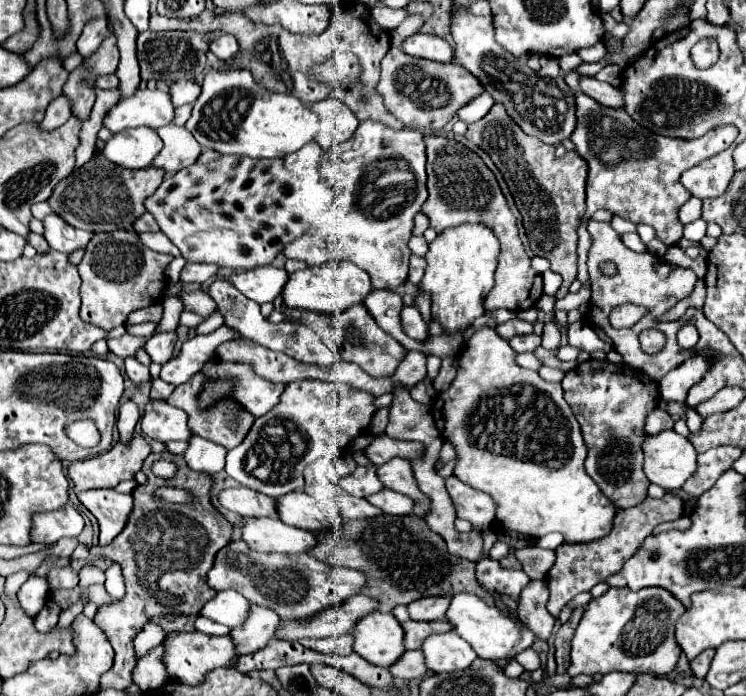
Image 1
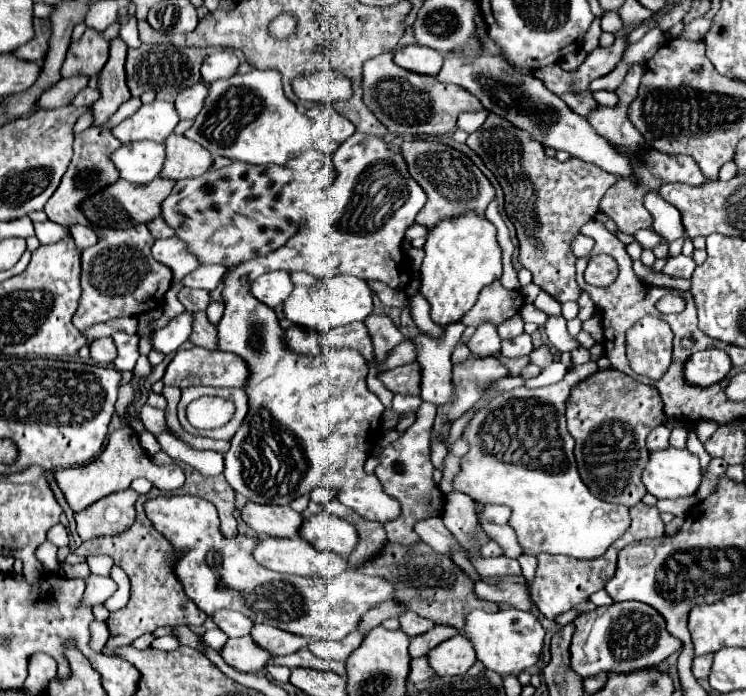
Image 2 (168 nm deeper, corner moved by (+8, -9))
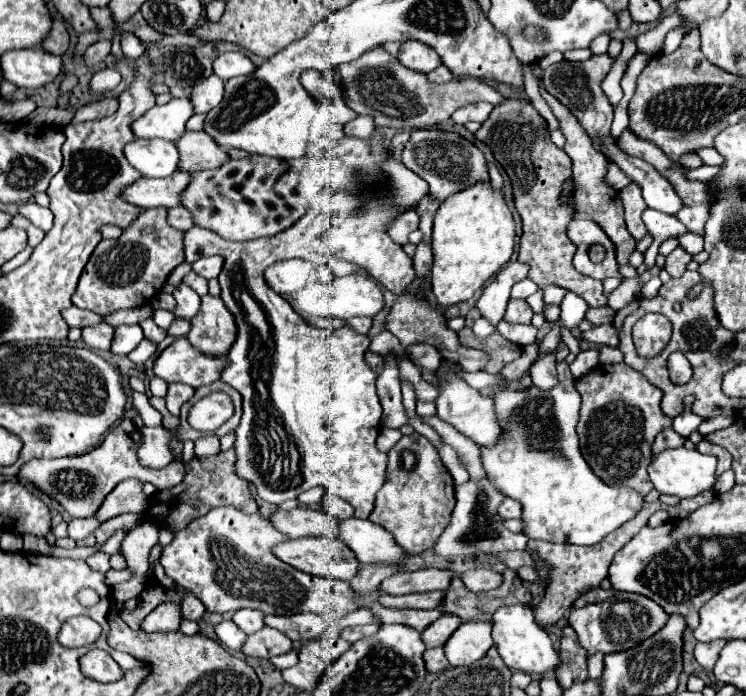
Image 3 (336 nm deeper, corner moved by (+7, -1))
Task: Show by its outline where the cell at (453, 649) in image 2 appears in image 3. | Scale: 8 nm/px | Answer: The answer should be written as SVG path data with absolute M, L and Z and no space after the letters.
M474 621L474 623L462 623L456 633L448 639L448 645L444 647L448 661L452 667L460 665L472 665L474 661L482 659L488 649L492 647L492 623L488 621Z

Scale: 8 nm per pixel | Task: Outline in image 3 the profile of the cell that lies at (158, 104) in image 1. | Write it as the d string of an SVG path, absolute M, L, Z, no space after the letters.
M172 99L166 105L156 105L134 123L136 137L176 141L186 133L186 121L194 115L190 99Z

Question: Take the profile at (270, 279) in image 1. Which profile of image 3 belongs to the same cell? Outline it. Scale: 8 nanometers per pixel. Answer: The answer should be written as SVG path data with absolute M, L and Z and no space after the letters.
M304 259L278 261L266 269L266 281L276 293L286 295L286 293L300 291L308 283L314 269L316 265Z

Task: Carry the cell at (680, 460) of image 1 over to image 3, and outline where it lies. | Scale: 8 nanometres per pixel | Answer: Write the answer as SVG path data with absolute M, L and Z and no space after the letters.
M668 449L660 455L656 455L648 467L650 473L650 481L654 483L654 489L658 493L666 493L666 495L676 495L678 499L690 499L696 497L708 489L714 487L716 483L716 457L712 455L702 455L696 449Z

